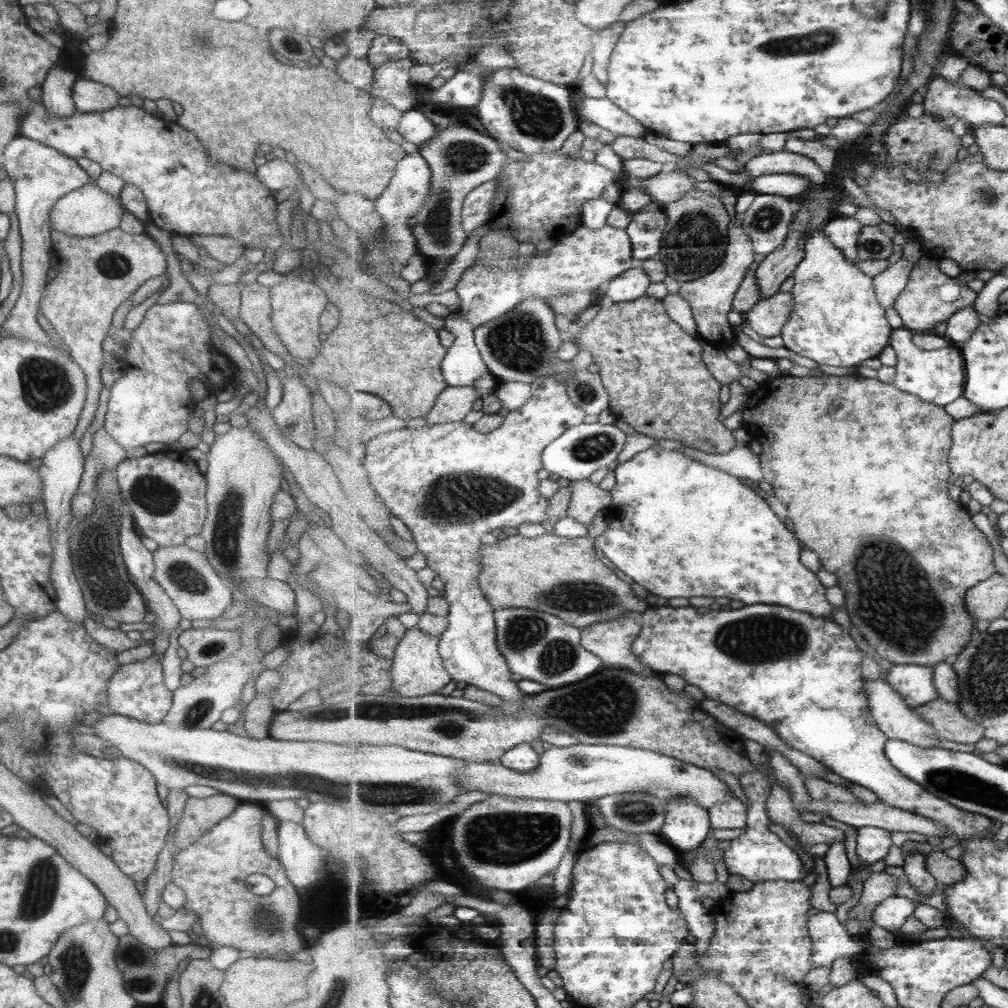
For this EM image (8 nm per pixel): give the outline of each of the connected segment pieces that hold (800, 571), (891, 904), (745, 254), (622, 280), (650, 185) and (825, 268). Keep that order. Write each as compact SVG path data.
M653 447L639 452L629 462L614 466L611 469L616 479L616 485L611 491L612 507L608 511L609 521L608 528L598 537L596 537L596 547L599 548L604 556L609 559L619 571L623 572L633 579L634 583L639 584L658 597L665 599L685 598L693 600L699 596L699 600L703 596L727 596L731 600L741 600L745 604L777 604L787 608L797 609L797 612L805 612L811 614L815 618L825 618L825 620L833 619L835 612L834 605L827 600L828 588L825 587L817 574L811 570L807 570L801 564L801 552L803 548L793 536L793 532L779 520L777 514L771 510L771 506L767 504L763 496L757 495L755 487L750 483L738 479L736 476L723 472L721 469L715 468L713 465L705 464L703 461L697 460L689 456L683 451L665 450L665 448Z
M892 896L884 900L875 912L875 924L898 935L908 918L915 912L916 905L915 902L904 896Z
M737 215L729 226L730 243L723 264L703 278L684 283L680 290L680 295L691 303L694 317L697 320L698 336L715 348L723 350L736 342L736 332L733 330L733 325L729 324L727 314L733 310L734 298L757 256L752 236L749 236L743 228L743 220L743 215Z
M638 265L612 280L605 293L613 303L635 301L648 293L651 283L645 269Z
M667 167L657 176L640 180L638 188L644 188L661 206L679 200L686 192L697 189L695 180L686 172L677 172Z
M818 228L817 230L808 230L808 242L806 242L806 255L805 258L800 262L800 266L797 267L797 270L794 272L794 287L790 290L794 298L793 312L789 322L785 323L785 326L782 330L782 340L784 345L789 349L795 352L795 354L800 354L811 360L815 363L827 364L831 366L855 366L858 367L859 364L863 364L865 360L869 358L877 359L879 354L883 353L885 347L889 346L893 342L892 332L895 330L891 324L889 324L889 319L887 318L886 308L880 303L878 299L874 278L869 276L868 273L861 270L859 264L851 262L846 256L845 253L836 247L832 243L832 240L829 240L829 237L826 235L826 232L823 228Z

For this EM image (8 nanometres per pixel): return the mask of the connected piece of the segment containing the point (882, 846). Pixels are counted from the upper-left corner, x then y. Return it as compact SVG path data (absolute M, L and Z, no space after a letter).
M862 827L857 830L857 856L867 864L875 864L877 860L883 860L891 846L893 835L889 830L876 827Z

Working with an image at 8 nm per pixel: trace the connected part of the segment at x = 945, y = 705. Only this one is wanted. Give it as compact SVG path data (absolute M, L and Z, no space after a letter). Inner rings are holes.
M942 698L933 703L914 708L929 724L940 740L959 744L976 744L985 736L985 727L969 720L955 704Z

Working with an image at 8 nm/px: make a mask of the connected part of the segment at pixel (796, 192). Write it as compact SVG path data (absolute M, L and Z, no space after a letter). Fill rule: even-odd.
M764 174L754 177L750 191L759 195L777 195L797 200L801 198L813 183L798 174Z

